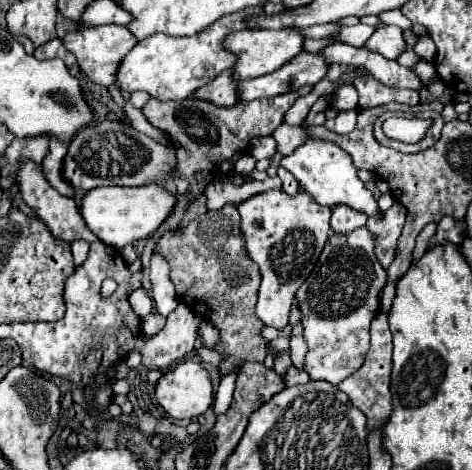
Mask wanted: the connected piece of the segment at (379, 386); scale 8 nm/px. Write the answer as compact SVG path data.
M378 314L372 320L370 326L372 342L370 350L366 354L366 362L362 364L360 370L356 370L350 378L338 384L338 390L346 392L354 406L358 406L366 418L368 418L368 432L382 430L382 426L388 422L390 412L392 412L392 400L390 400L390 370L392 370L392 334L388 330L388 318L386 314Z

